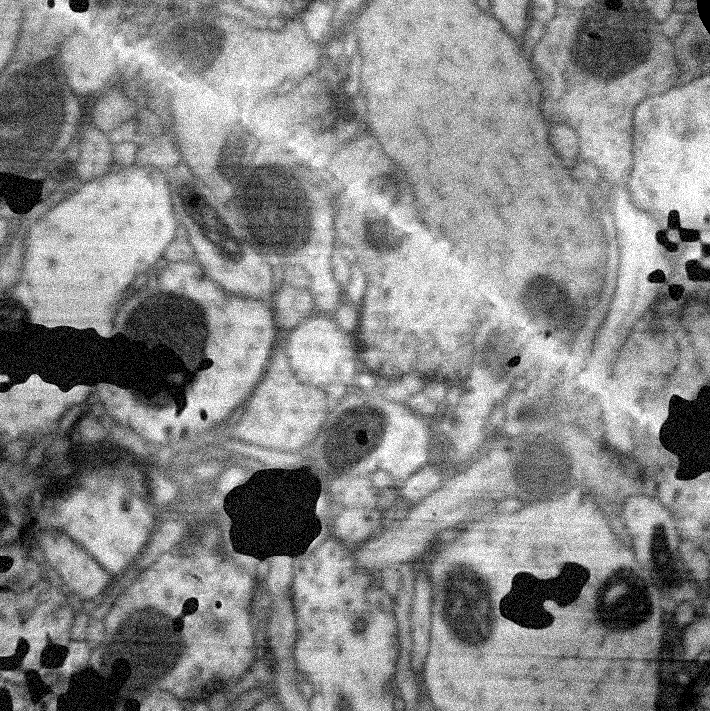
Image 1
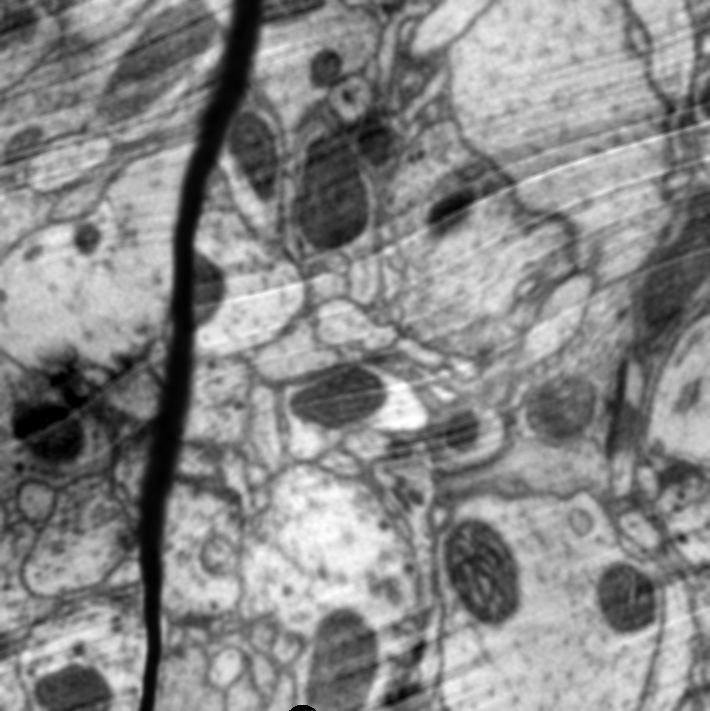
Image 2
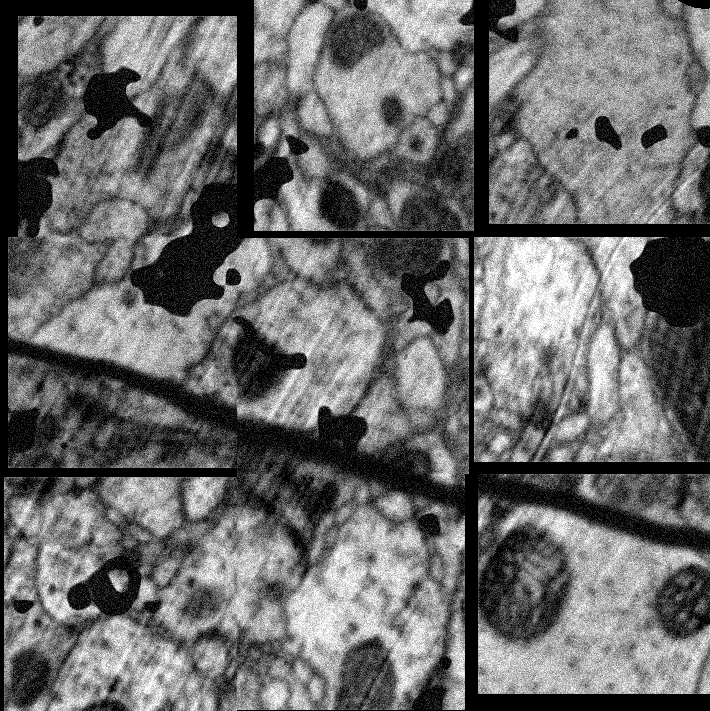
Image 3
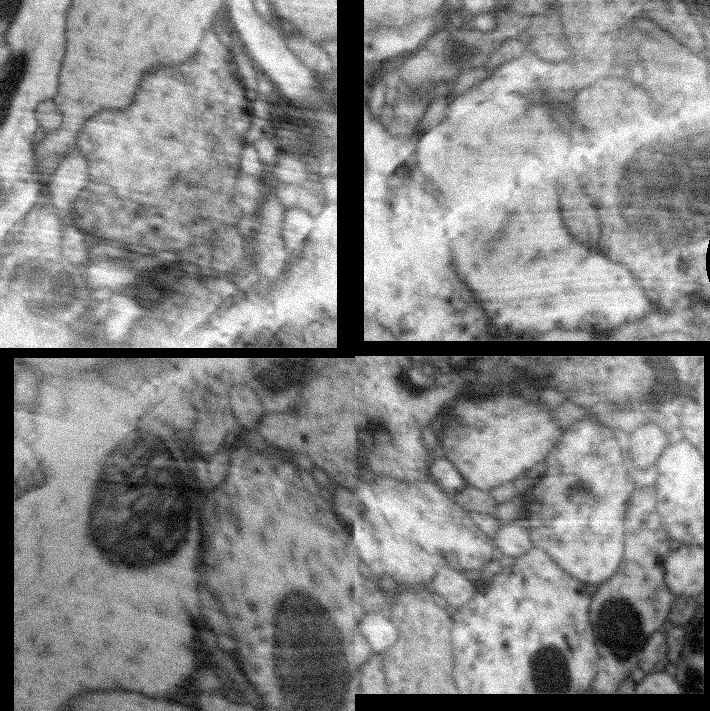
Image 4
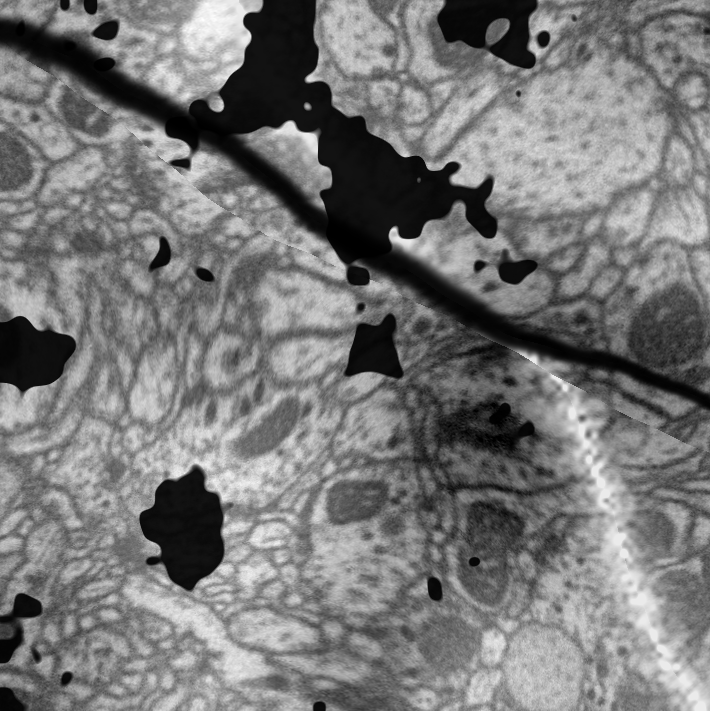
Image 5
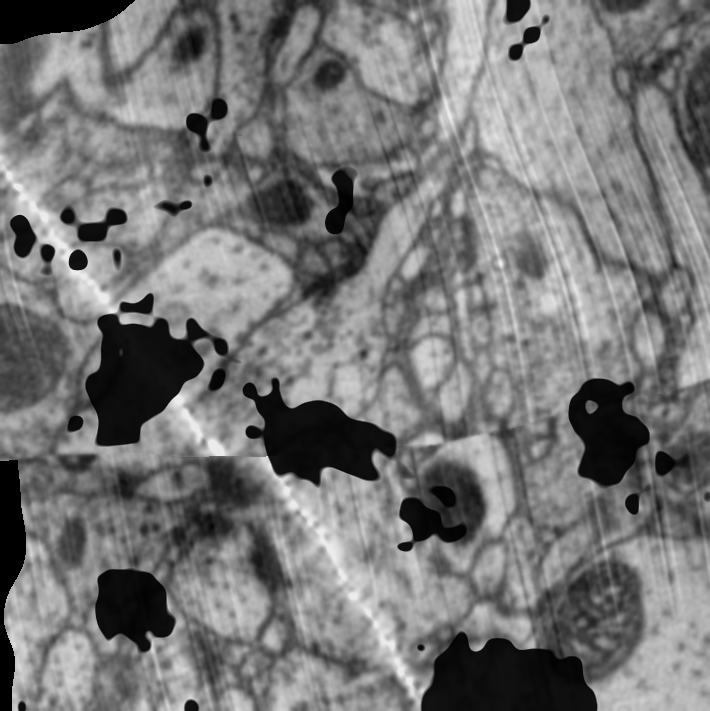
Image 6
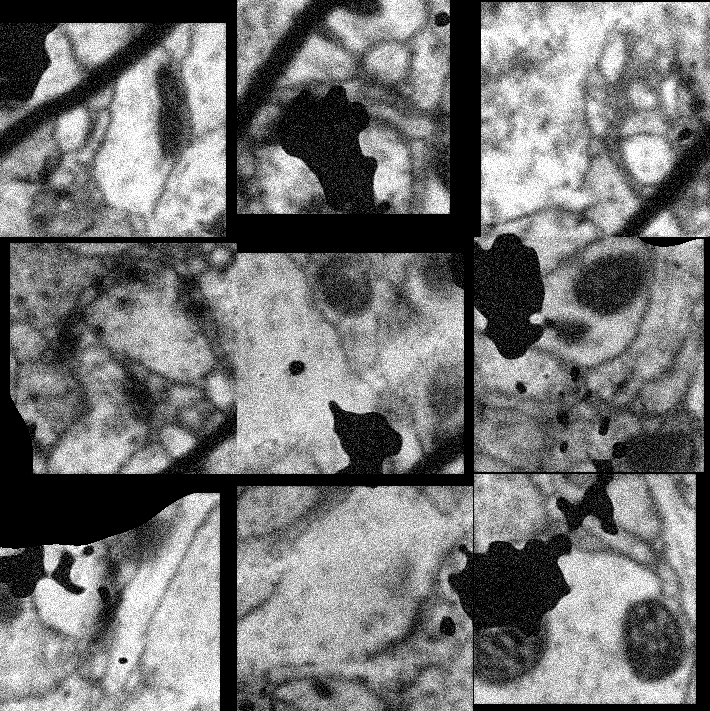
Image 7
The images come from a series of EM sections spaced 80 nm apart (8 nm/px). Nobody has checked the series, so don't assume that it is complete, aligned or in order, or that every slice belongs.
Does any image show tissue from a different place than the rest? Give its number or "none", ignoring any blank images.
5

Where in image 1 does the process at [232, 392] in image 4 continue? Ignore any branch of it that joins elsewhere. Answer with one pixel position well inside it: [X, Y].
[349, 493]

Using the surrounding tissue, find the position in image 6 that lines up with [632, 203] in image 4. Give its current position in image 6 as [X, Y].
[45, 362]

